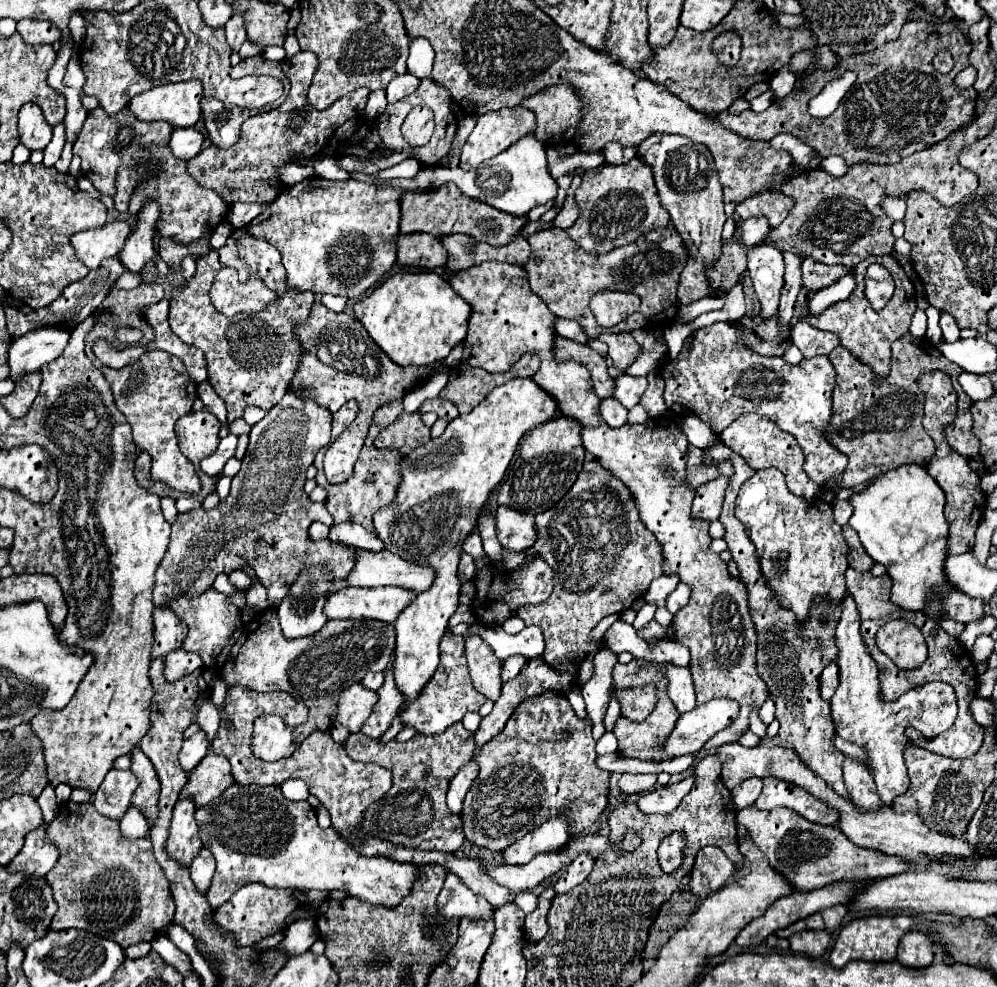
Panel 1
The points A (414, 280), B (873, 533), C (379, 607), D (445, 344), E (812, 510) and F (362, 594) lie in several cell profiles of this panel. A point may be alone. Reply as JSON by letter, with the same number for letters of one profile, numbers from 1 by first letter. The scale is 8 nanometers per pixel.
{"A":1,"B":2,"C":3,"D":1,"E":4,"F":3}

